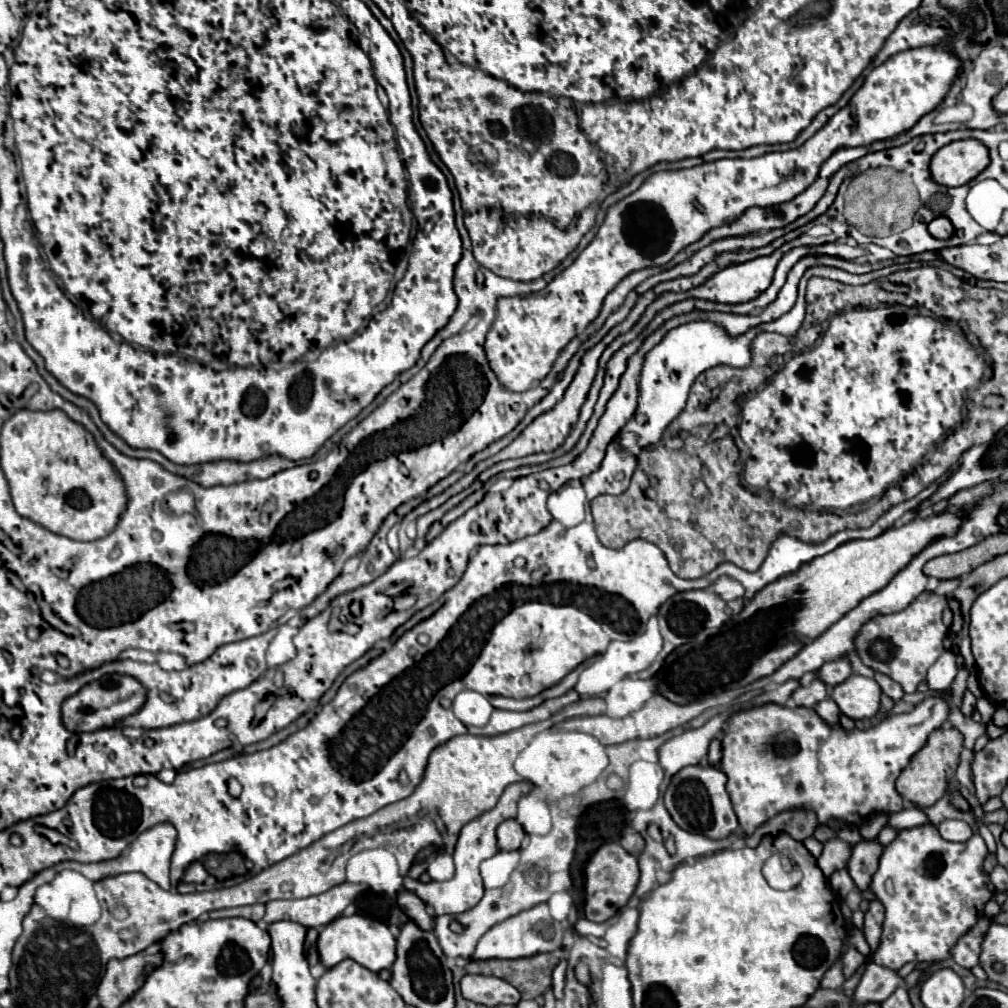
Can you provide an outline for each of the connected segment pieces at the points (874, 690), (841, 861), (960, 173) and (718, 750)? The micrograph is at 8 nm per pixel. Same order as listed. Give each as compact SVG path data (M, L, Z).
M852 674L848 680L834 686L832 700L848 718L864 720L880 710L880 694L882 690L872 678Z
M838 838L824 844L824 850L822 850L822 854L820 854L820 858L816 862L818 862L818 868L824 872L826 884L830 882L832 872L846 868L848 858L850 858L850 844L842 842Z
M958 140L940 148L930 162L932 180L954 188L964 186L988 166L988 150L978 140Z
M712 740L710 744L710 750L708 750L708 760L712 766L720 766L720 760L722 760L722 742L720 740Z

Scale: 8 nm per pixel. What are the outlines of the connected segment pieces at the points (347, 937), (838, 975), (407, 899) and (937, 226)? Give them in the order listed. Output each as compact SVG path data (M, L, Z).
M338 916L334 922L330 922L330 926L326 926L320 936L318 936L318 952L320 952L320 960L326 968L350 958L362 966L366 966L372 972L380 972L380 970L388 970L392 968L394 960L396 960L396 938L392 936L392 932L388 930L388 926L384 922L372 920L368 916Z
M840 954L840 958L834 962L834 966L824 974L824 978L822 978L822 982L820 982L820 986L822 988L840 988L842 984L844 984L844 974L842 974L842 954Z
M400 890L400 892L398 892L398 906L400 906L414 922L418 922L418 926L420 926L422 930L432 930L432 928L434 928L434 922L432 922L432 918L430 918L428 912L426 912L426 904L424 904L414 892Z
M940 216L940 218L934 218L930 224L928 224L928 232L934 236L934 238L950 238L952 232L954 232L954 226L948 218Z

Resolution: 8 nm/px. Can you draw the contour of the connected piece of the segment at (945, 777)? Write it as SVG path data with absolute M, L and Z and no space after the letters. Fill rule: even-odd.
M938 728L930 734L926 746L914 754L910 766L902 770L902 774L896 780L896 790L902 798L914 802L918 808L928 808L936 800L940 800L946 794L948 782L954 778L954 772L958 768L958 756L962 750L962 734L956 728Z

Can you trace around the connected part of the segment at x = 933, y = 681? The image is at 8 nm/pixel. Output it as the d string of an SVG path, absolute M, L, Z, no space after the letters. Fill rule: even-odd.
M944 650L944 654L934 662L934 666L930 666L926 682L936 692L948 690L956 678L956 672L958 672L956 654L952 650Z

